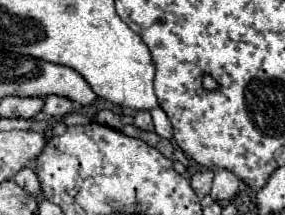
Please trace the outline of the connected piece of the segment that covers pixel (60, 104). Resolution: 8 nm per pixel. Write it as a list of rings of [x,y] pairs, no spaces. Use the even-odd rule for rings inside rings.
[[[47,96],[47,106],[43,108],[43,112],[47,116],[53,116],[53,118],[61,118],[65,114],[69,114],[73,110],[73,102],[69,98],[63,98],[63,96]]]

